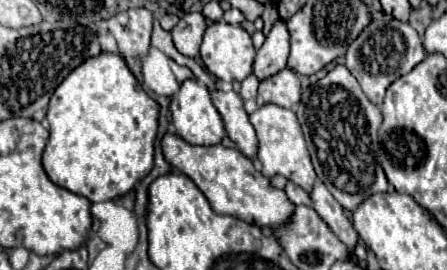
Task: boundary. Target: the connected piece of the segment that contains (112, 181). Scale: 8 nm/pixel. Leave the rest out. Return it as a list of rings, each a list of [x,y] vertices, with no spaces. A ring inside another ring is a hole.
[[[100,52],[84,60],[54,90],[48,104],[50,140],[44,148],[44,170],[50,180],[90,202],[114,200],[134,188],[154,166],[154,142],[158,134],[160,106],[142,90],[140,82],[118,52]]]

